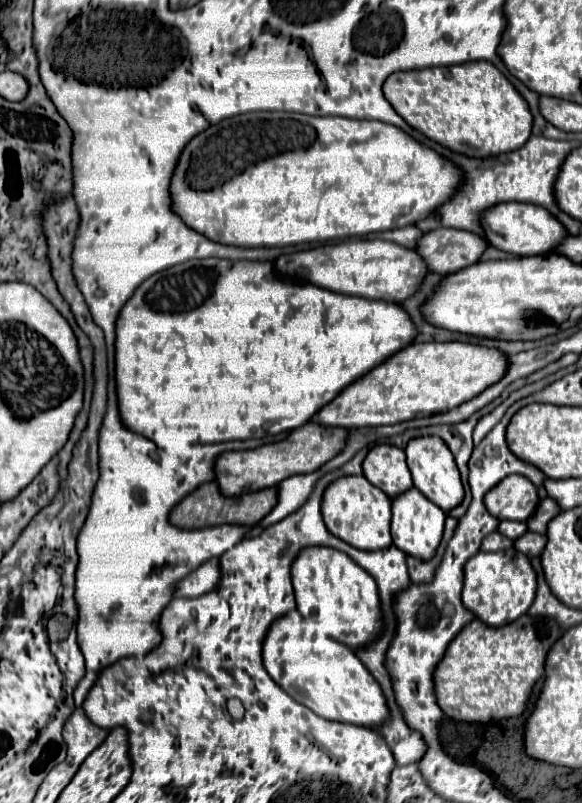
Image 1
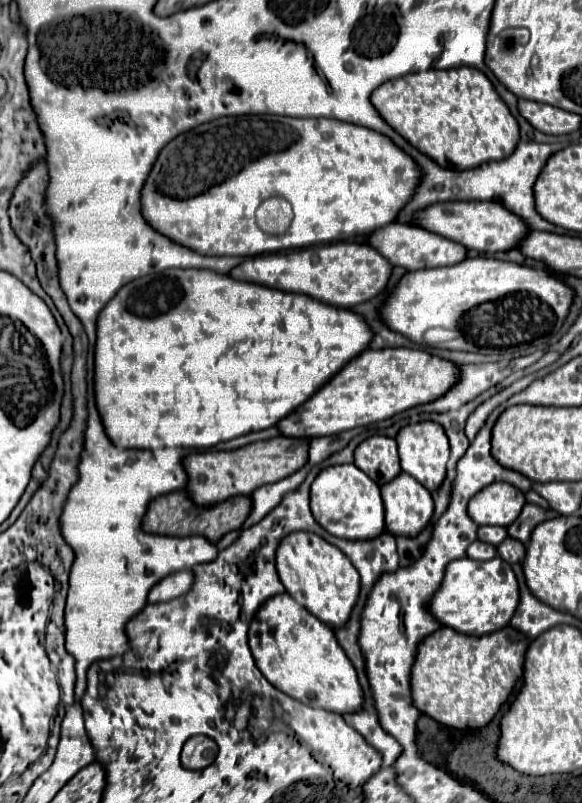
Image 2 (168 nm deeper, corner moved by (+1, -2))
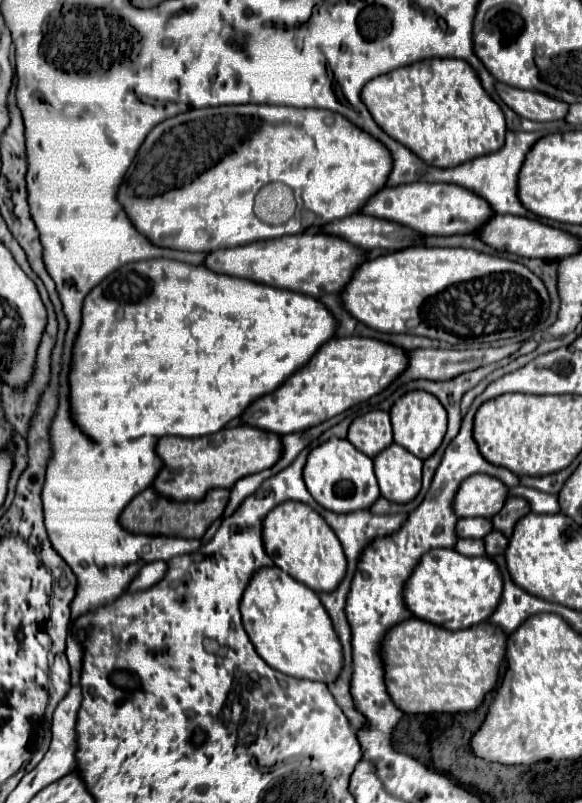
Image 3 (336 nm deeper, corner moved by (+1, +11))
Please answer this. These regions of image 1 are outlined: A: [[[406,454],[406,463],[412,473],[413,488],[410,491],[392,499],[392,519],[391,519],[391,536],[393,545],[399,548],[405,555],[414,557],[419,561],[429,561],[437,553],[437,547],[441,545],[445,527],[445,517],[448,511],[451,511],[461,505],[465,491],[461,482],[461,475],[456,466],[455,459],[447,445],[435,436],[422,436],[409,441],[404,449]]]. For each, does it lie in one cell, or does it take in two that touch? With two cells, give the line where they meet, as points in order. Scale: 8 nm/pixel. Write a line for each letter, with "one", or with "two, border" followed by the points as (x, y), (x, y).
A: two, border (414, 487), (430, 500), (445, 512)

